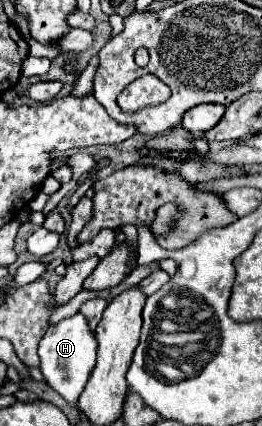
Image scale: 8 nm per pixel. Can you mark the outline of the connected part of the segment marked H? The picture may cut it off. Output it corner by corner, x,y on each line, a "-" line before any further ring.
75,314
71,318
61,320
55,326
49,326
45,336
39,342
39,370
43,374
43,380
61,394
71,406
77,404
77,396
83,392
89,374
95,366
95,352
97,342
93,340
93,332
89,326
85,326
85,318
81,314

